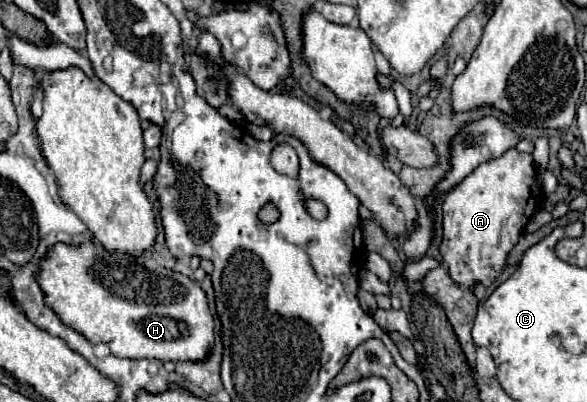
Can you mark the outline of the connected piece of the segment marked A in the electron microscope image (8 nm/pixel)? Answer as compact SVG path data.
M507 150L501 158L491 160L475 168L455 190L451 190L443 200L443 240L439 246L439 252L443 256L443 262L449 268L449 276L455 284L463 284L467 288L473 288L475 284L481 284L483 288L491 286L493 280L501 274L501 270L507 266L507 256L511 248L517 244L525 224L533 216L537 208L537 176L533 166L533 156L523 154L519 150Z

